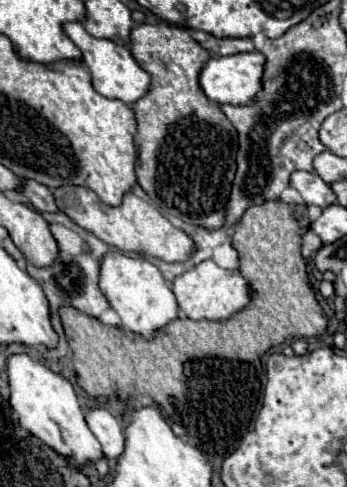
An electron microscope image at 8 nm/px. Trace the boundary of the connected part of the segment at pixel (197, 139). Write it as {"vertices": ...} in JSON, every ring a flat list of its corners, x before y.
{"vertices":[[143,24,131,32,133,58,151,74,151,90,139,102,131,104,137,116,135,146,139,148,137,180,147,196,169,216,181,218,191,226,221,228,225,224,225,206,229,202,231,184,237,172,237,130,221,112,221,108,205,96,199,86,199,72,211,54,191,38,187,28,171,24]]}

